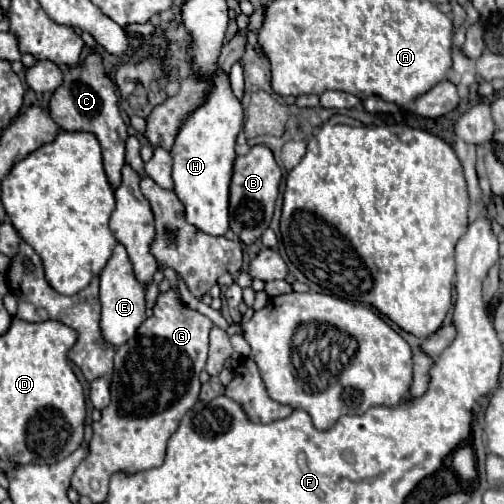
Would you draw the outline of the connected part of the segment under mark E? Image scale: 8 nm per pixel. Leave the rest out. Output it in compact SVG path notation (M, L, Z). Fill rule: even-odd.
M121 244L115 246L113 256L109 258L107 266L101 272L99 294L101 294L101 298L99 298L101 300L101 320L99 320L101 334L107 344L117 348L117 346L125 344L137 332L141 322L147 318L147 314L145 314L145 288L141 282L137 282L137 278L133 274L133 266L127 256L127 250Z

